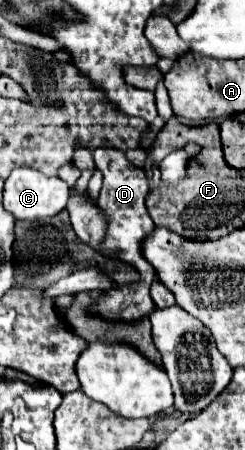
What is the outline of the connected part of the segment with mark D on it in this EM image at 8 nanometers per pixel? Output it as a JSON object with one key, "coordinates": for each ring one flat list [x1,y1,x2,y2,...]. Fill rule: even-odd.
{"coordinates":[[95,150,93,160,97,170,103,174,103,188,97,206,107,220,107,228,101,250,131,264,141,274,143,282,151,284,155,278,155,268,143,256,143,240,155,230,153,220,145,208,145,198,149,192,147,176,141,168,135,168,119,150]]}

